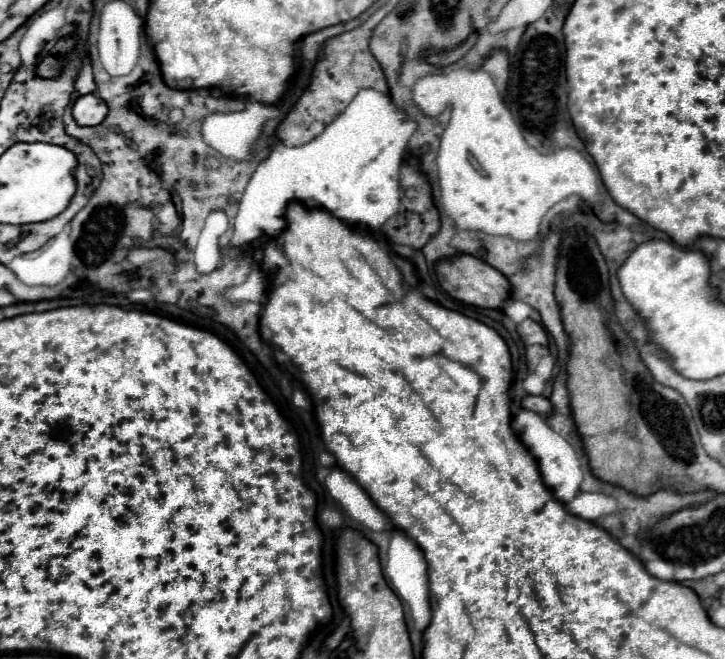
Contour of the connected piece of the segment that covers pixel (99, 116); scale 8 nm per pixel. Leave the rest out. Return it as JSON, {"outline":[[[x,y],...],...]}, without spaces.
{"outline":[[[88,93],[88,95],[78,97],[74,103],[74,109],[72,109],[76,123],[82,127],[100,125],[104,121],[106,113],[108,113],[108,107],[96,93]]]}

